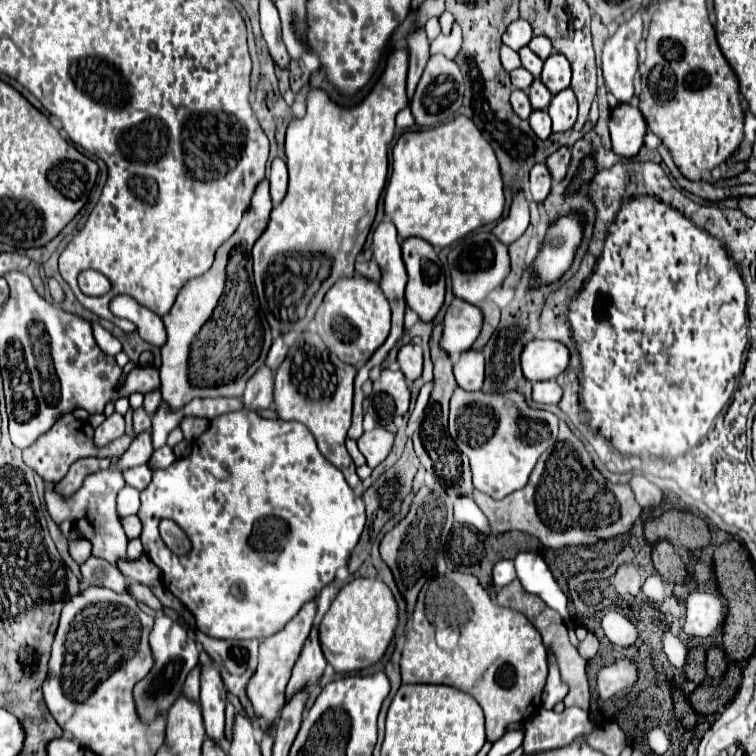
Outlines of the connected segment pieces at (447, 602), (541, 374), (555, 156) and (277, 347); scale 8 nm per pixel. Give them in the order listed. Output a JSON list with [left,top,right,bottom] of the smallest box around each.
[[401,572,547,742],[521,340,569,382],[545,148,571,182],[265,336,287,372]]

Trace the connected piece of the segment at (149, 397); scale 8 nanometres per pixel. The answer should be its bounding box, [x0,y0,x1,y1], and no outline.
[143,388,161,416]

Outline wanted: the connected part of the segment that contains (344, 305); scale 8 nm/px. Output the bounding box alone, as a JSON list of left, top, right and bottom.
[315,274,391,366]

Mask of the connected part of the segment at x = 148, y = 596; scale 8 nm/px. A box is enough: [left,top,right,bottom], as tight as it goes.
[129,584,163,614]

